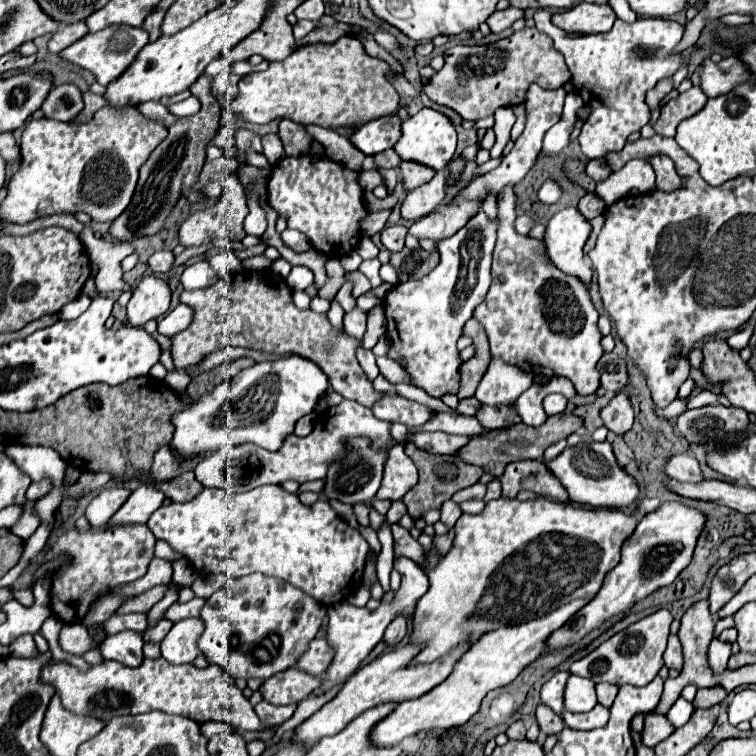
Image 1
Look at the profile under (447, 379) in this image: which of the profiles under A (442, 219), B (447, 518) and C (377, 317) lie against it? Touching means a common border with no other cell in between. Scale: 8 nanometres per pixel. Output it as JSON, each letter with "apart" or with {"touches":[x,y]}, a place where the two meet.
{"A":{"touches":[460,228]},"B":"apart","C":{"touches":[386,318]}}

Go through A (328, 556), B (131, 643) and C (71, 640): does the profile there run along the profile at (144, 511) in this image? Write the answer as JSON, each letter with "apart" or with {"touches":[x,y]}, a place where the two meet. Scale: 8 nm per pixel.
{"A":{"touches":[152,512]},"B":"apart","C":"apart"}

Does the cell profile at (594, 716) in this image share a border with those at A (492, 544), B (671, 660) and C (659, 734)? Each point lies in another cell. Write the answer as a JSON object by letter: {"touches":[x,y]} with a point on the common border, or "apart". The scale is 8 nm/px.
{"A":"apart","B":"apart","C":"apart"}

